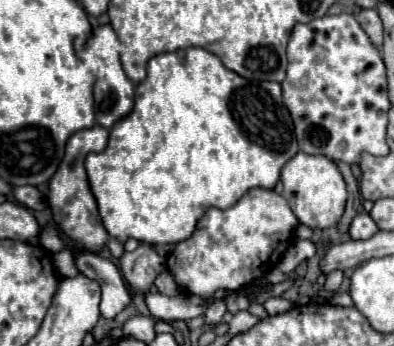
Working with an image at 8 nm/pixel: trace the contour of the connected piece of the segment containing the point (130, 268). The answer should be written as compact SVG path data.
M140 243L134 251L124 253L120 257L120 271L126 283L134 291L146 293L152 281L166 269L166 261L152 249L148 243Z

